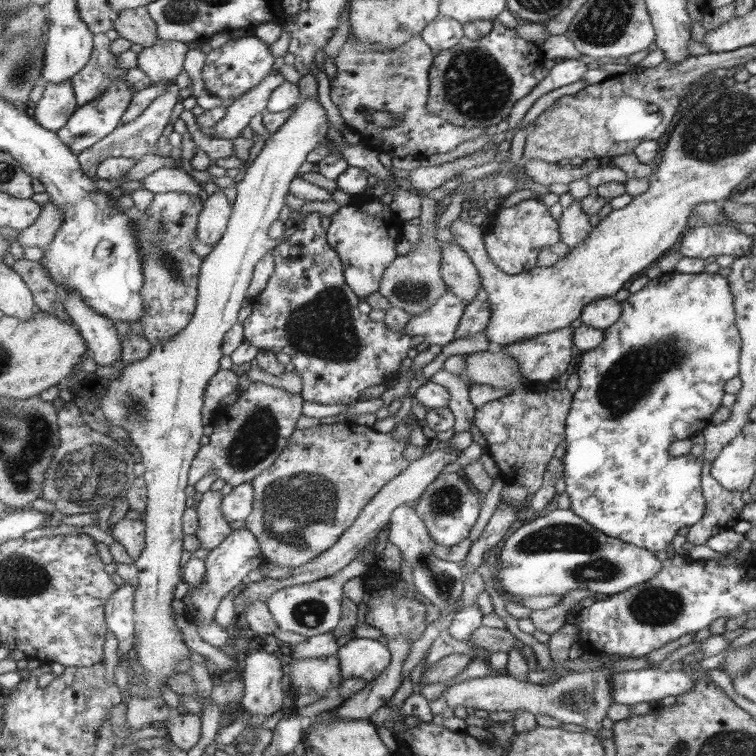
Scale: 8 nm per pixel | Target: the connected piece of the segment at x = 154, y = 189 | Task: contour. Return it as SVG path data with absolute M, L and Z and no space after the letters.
M161 168L150 173L140 180L142 188L154 194L186 193L188 195L200 195L199 182L189 175L183 168Z

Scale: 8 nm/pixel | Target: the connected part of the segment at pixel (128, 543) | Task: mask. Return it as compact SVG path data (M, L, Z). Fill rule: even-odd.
M124 517L116 523L110 523L111 536L130 554L132 563L145 551L145 522Z

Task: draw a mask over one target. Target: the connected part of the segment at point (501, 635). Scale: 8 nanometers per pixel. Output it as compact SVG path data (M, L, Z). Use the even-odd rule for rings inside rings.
M481 626L472 633L470 646L482 647L490 653L510 652L513 648L523 647L522 643L507 628Z

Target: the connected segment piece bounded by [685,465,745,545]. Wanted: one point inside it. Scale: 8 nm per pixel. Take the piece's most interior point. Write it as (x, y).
(722, 509)

